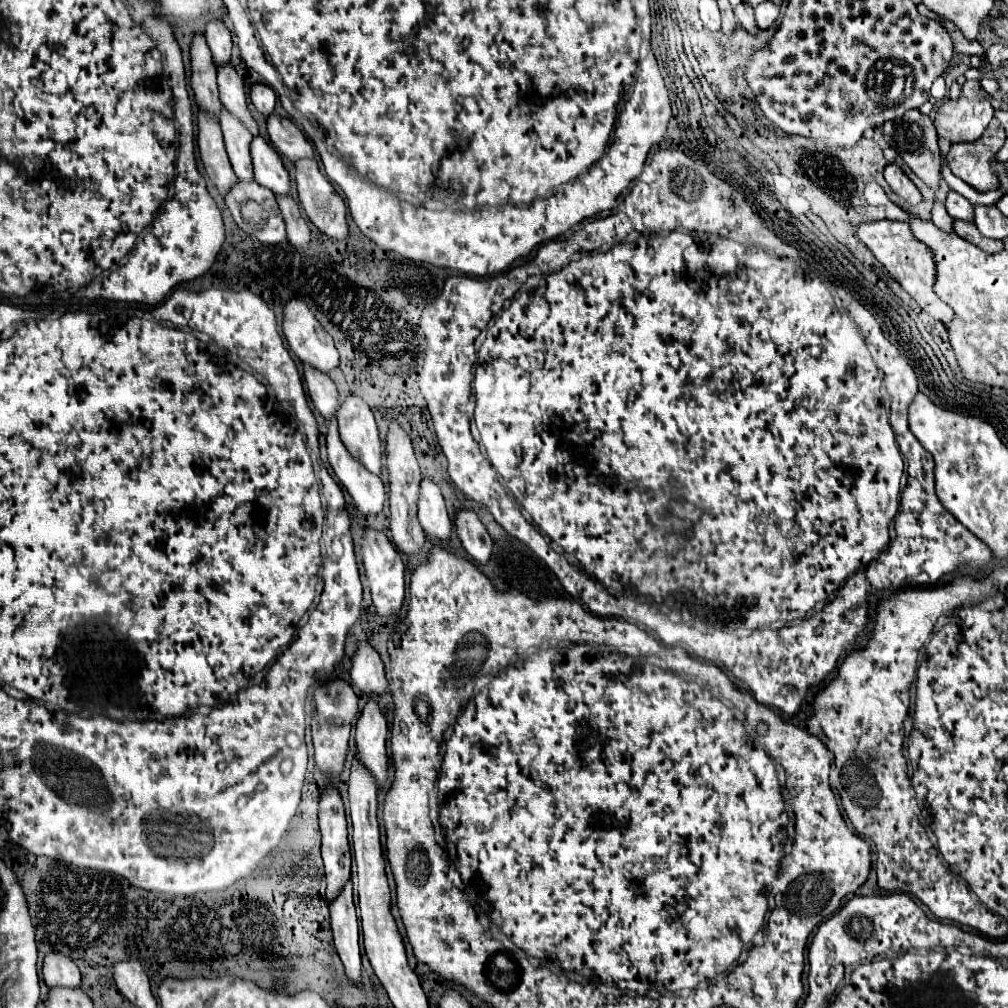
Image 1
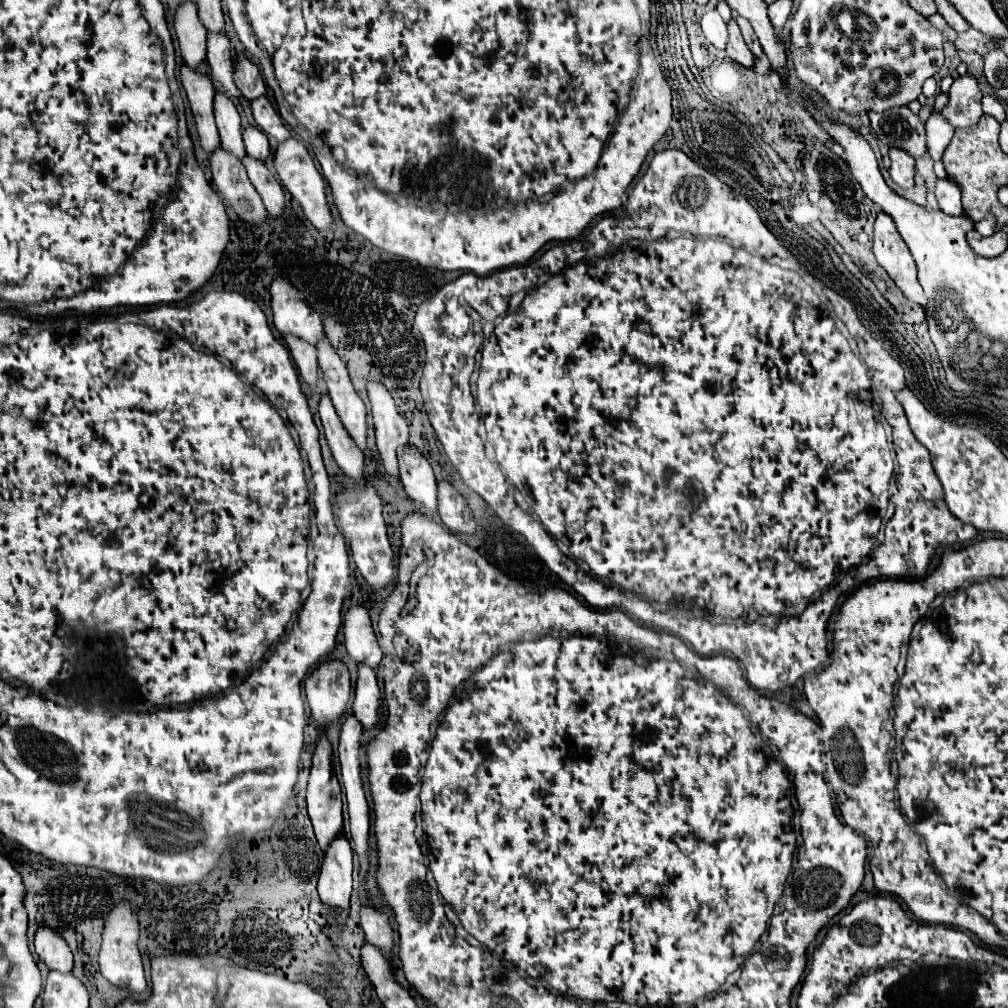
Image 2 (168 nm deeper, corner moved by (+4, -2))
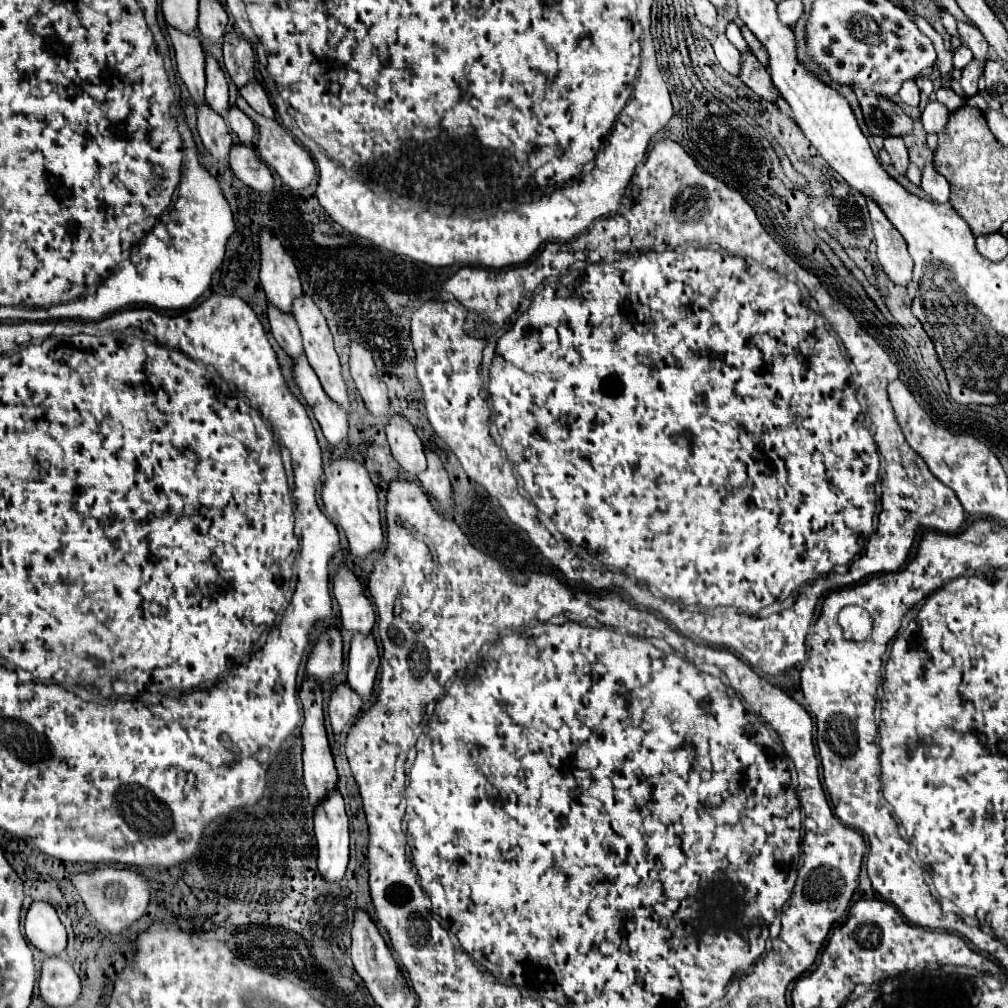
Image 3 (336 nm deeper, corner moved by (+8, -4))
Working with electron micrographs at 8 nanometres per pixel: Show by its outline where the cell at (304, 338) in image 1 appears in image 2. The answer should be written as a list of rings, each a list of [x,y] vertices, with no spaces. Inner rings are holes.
[[[285,277],[273,279],[269,291],[275,329],[279,333],[297,335],[303,341],[315,345],[323,337],[319,313],[303,301],[303,295]]]

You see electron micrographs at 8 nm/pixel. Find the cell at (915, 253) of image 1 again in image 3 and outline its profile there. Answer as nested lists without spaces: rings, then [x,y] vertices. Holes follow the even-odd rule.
[[[867,199],[869,215],[873,223],[873,233],[877,241],[877,259],[885,271],[885,275],[901,285],[907,287],[911,283],[911,257],[907,253],[905,239],[899,235],[899,231],[891,225],[891,221],[885,217],[885,213],[879,209],[879,205],[871,199]]]

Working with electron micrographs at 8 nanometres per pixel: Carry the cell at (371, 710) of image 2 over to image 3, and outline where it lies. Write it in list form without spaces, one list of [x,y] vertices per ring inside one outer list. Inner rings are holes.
[[[373,637],[353,639],[351,651],[349,651],[349,671],[347,671],[349,679],[347,681],[349,681],[349,687],[357,695],[369,697],[373,693],[377,667],[379,667],[379,653],[377,653],[377,645]]]

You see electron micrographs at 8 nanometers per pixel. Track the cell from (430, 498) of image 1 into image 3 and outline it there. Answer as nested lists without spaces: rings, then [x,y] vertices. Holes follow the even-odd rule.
[[[391,417],[387,423],[387,439],[391,455],[401,469],[405,469],[409,475],[421,475],[427,469],[423,443],[407,419]]]

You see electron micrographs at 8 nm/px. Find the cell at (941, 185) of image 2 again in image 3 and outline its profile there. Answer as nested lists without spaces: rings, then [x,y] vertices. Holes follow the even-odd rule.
[[[927,163],[925,169],[923,169],[921,189],[927,193],[927,197],[929,197],[931,201],[935,201],[935,203],[939,203],[939,205],[943,205],[943,203],[949,201],[949,191],[951,191],[951,187],[949,187],[947,179],[945,179],[943,175],[939,175],[931,163]]]

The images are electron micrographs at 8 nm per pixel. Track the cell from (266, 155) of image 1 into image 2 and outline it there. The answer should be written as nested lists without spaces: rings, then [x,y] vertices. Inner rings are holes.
[[[245,127],[243,129],[243,141],[245,141],[245,149],[247,155],[265,161],[269,155],[269,141],[265,137],[265,133],[261,133],[257,127]]]

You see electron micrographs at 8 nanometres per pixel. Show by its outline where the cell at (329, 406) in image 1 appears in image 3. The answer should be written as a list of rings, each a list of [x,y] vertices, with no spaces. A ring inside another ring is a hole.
[[[269,307],[269,323],[271,323],[271,333],[275,341],[283,347],[283,351],[291,357],[297,359],[303,355],[303,339],[301,331],[297,327],[295,317],[283,315],[281,311],[275,311],[275,307]]]

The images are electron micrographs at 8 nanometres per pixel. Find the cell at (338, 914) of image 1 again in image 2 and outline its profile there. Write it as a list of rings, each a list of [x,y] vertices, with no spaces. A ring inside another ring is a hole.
[[[339,833],[339,837],[335,837],[335,841],[325,851],[317,889],[321,901],[343,911],[341,919],[345,919],[345,913],[349,909],[349,895],[353,881],[351,873],[353,873],[353,849],[345,833]]]

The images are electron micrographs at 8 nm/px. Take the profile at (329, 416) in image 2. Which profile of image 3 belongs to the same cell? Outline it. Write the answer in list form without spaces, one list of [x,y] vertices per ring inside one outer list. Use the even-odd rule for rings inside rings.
[[[305,357],[297,359],[293,369],[295,369],[295,381],[301,387],[301,393],[309,403],[315,419],[319,421],[327,443],[337,447],[341,441],[347,439],[347,431],[349,431],[345,411],[325,395],[315,371],[311,369]]]

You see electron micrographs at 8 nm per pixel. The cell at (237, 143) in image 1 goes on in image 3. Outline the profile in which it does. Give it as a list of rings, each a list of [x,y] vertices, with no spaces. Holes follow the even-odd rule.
[[[207,55],[205,73],[207,73],[207,89],[205,89],[207,105],[209,105],[215,113],[225,115],[227,109],[229,109],[227,79],[225,79],[225,73],[221,71],[221,67],[217,65],[217,61],[215,61],[211,55]]]

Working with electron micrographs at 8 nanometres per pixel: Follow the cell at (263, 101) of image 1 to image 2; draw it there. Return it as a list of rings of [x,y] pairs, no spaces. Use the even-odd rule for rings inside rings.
[[[239,55],[235,59],[235,85],[243,93],[243,97],[249,101],[265,95],[265,91],[267,91],[257,65],[251,59],[247,59],[245,55]]]

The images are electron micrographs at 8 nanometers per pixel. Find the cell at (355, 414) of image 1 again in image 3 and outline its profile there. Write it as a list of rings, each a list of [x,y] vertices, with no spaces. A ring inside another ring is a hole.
[[[303,295],[303,299],[299,299],[299,303],[295,303],[295,319],[297,319],[297,325],[301,329],[301,335],[303,335],[303,347],[305,347],[305,355],[309,359],[309,365],[315,369],[325,393],[335,401],[339,403],[347,413],[351,413],[351,403],[349,403],[349,395],[347,395],[347,385],[343,381],[343,375],[341,375],[341,363],[339,363],[339,357],[333,349],[333,339],[331,339],[331,333],[329,333],[329,327],[323,319],[323,313],[319,311],[319,307],[315,307],[315,303],[311,301],[311,297]]]

